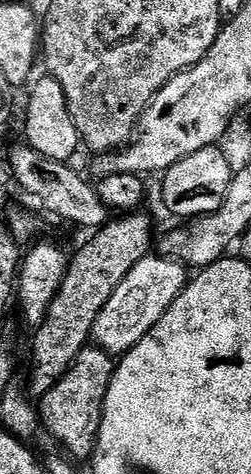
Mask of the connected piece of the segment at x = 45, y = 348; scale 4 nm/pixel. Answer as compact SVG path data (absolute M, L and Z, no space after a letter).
M129 212L114 217L86 238L89 239L78 248L77 255L74 253L70 257L63 284L55 300L51 300L45 321L36 327L34 333L37 335L33 338L33 367L29 370L27 390L37 400L60 387L75 356L90 345L95 320L99 320L99 312L103 312L115 288L123 284L127 272L131 272L139 260L150 257L152 250L149 249L155 246L153 222L145 212Z

